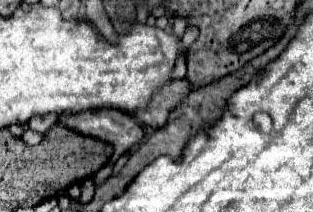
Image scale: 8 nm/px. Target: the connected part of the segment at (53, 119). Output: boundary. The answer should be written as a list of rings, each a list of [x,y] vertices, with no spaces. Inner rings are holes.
[[[43,115],[43,117],[33,117],[29,121],[29,127],[31,127],[31,131],[45,135],[53,123],[57,123],[57,115]]]

